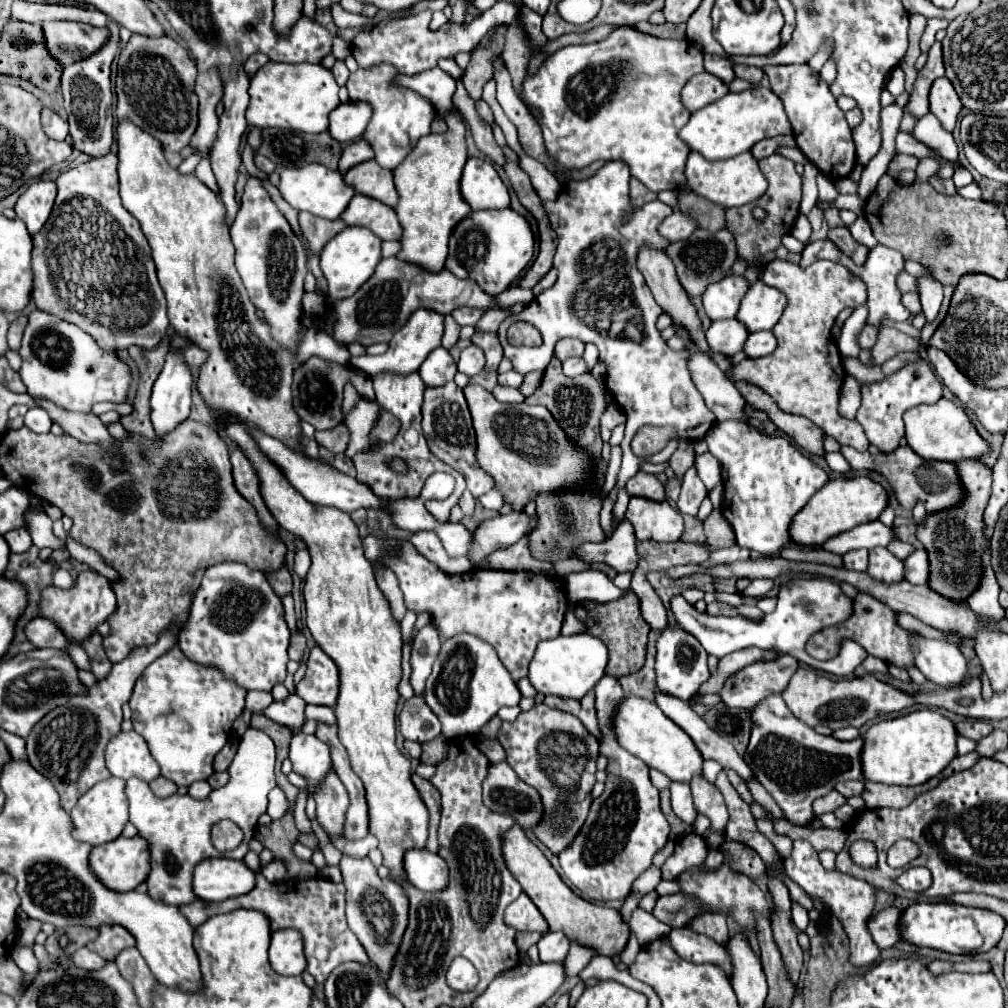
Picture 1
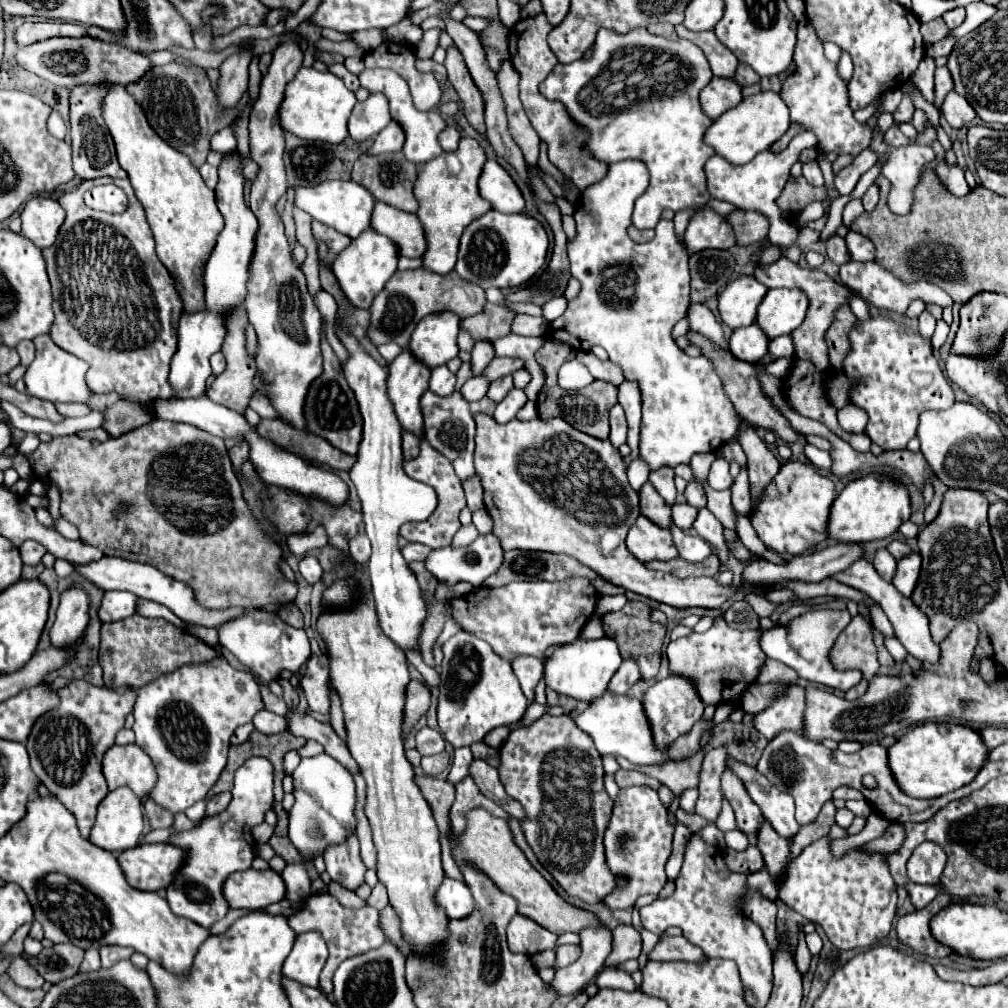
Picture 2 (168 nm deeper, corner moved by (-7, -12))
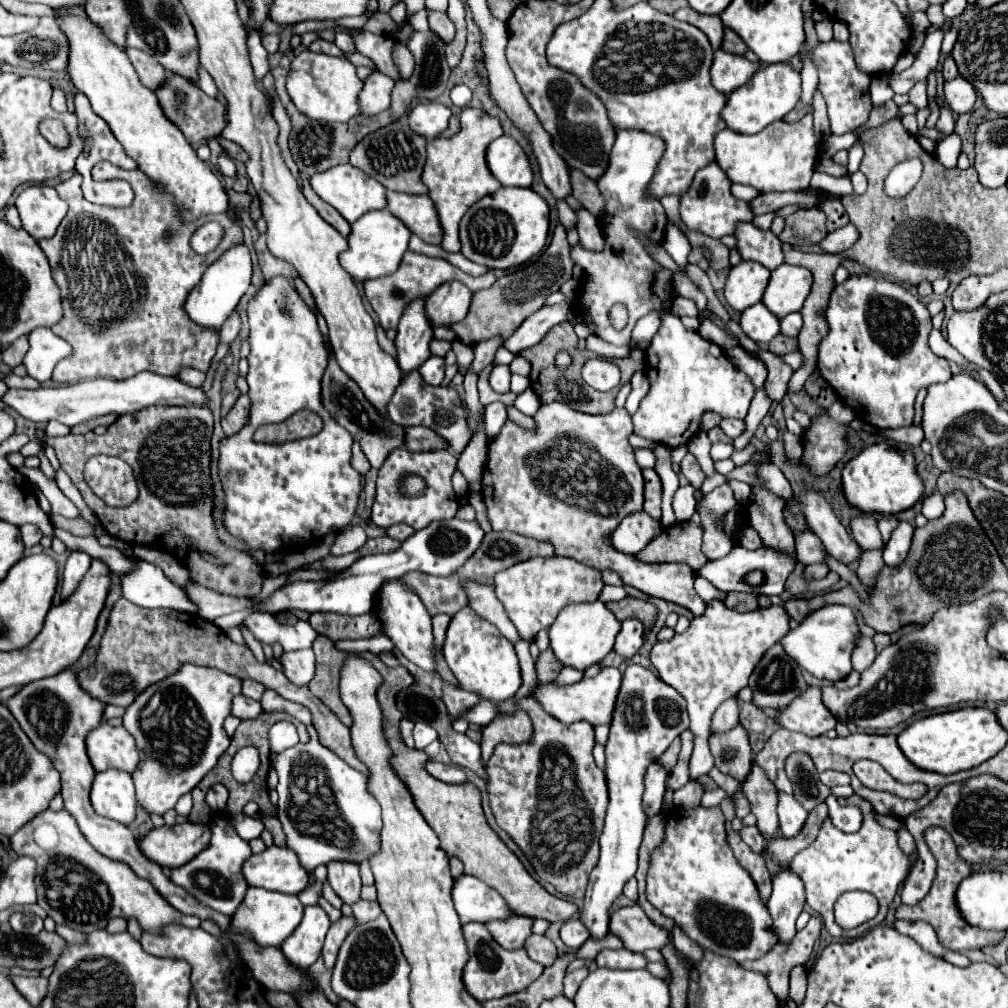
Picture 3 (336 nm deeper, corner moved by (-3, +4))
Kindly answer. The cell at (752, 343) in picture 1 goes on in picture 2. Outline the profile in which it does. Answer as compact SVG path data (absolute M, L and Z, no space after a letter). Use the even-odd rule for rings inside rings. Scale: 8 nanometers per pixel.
M779 336L769 342L769 354L775 358L789 358L793 356L793 342L789 336Z

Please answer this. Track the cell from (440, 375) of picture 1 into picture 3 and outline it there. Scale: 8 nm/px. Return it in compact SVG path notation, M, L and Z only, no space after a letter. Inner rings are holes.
M429 356L427 362L423 362L419 366L419 374L427 384L439 386L443 380L443 374L445 374L445 360L439 356Z

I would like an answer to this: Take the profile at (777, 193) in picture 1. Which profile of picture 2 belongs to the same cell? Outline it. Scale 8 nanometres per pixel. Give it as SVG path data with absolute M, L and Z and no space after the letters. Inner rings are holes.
M789 176L789 180L787 180L777 204L779 204L781 212L783 212L783 220L793 222L793 218L801 210L805 210L807 204L823 200L823 198L825 198L825 186L815 188L815 186L809 186L803 176L799 176L799 178Z

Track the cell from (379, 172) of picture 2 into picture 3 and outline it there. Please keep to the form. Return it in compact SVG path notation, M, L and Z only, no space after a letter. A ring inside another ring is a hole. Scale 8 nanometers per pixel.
M399 120L377 132L367 134L351 152L351 166L361 168L367 176L373 176L387 190L405 192L405 194L427 194L427 186L421 182L421 172L425 164L425 138L409 132L409 126Z

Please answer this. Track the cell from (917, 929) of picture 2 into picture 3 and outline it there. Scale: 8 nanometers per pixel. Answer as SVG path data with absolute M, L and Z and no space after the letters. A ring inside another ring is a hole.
M929 828L925 832L925 842L927 846L931 848L935 860L937 860L937 878L933 882L933 888L931 892L915 906L905 906L901 904L897 910L895 910L895 918L901 918L901 920L923 920L923 922L929 922L935 932L939 934L939 940L945 948L951 948L951 950L957 950L957 952L965 952L965 950L977 950L977 948L983 948L983 946L995 946L999 944L1003 938L1005 938L1005 932L989 932L989 930L983 930L983 928L977 928L977 926L969 926L969 922L965 922L965 918L961 916L959 908L957 908L957 902L955 902L955 892L957 892L957 886L961 884L963 878L967 878L973 870L971 870L971 864L961 860L957 848L955 848L955 842L953 838L943 830L943 828Z

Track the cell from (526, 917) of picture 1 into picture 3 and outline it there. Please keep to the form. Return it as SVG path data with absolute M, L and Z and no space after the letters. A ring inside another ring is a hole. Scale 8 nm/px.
M513 916L507 920L493 920L485 926L497 944L501 944L505 950L517 950L523 948L527 936L531 936L531 922L531 918Z

